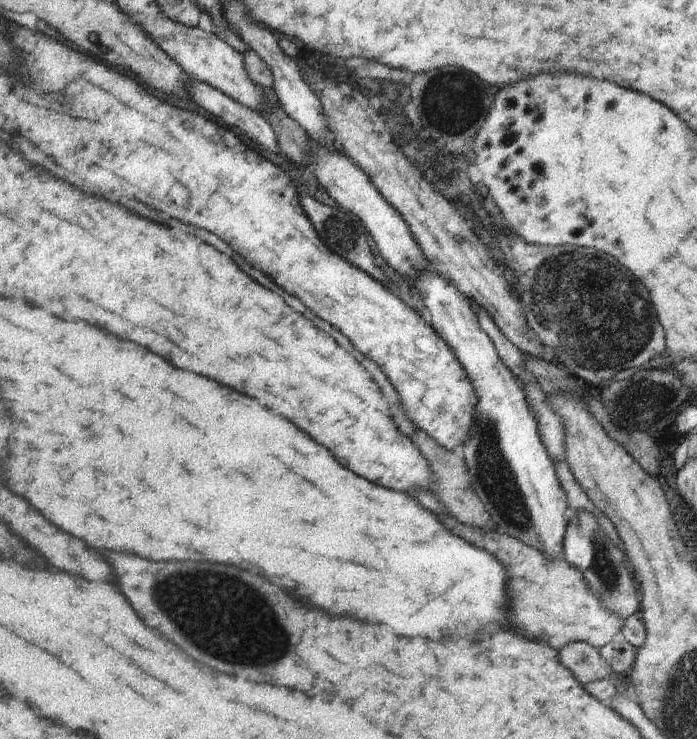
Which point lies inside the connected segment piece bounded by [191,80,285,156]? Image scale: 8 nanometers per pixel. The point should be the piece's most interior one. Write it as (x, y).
(233, 113)

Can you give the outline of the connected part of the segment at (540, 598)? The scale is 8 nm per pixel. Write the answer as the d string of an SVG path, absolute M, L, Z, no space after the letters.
M449 516L441 520L449 526L449 530L453 530L455 534L463 536L471 544L477 544L487 552L493 552L495 556L501 558L501 562L505 562L505 566L509 566L509 574L511 574L509 592L513 598L511 620L523 630L531 632L533 636L545 640L549 648L561 650L567 644L587 642L599 650L609 642L621 638L621 628L625 618L611 612L609 606L603 604L601 598L585 582L583 572L571 566L567 560L563 558L549 560L545 552L513 536L505 536L491 530L477 530L471 526L461 526L455 518L449 518Z

